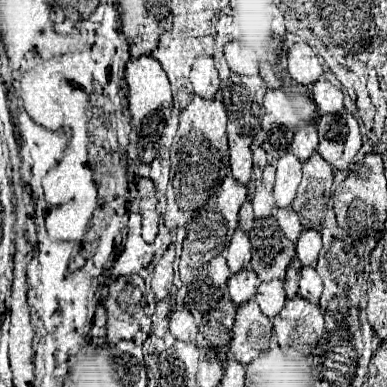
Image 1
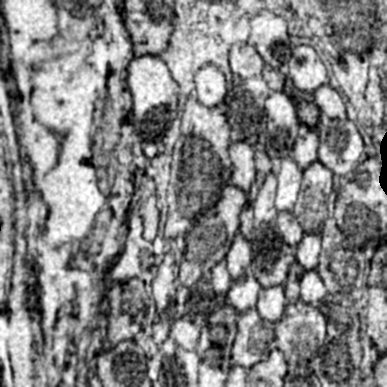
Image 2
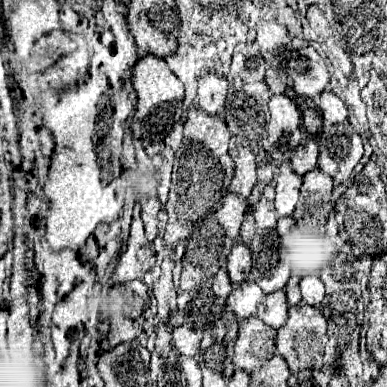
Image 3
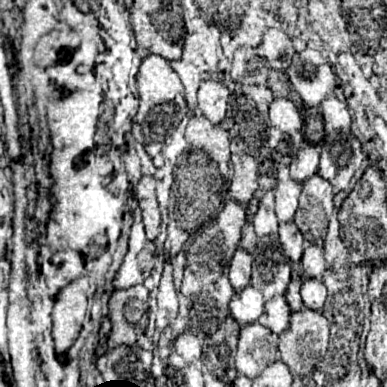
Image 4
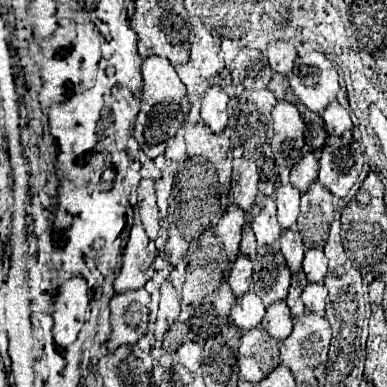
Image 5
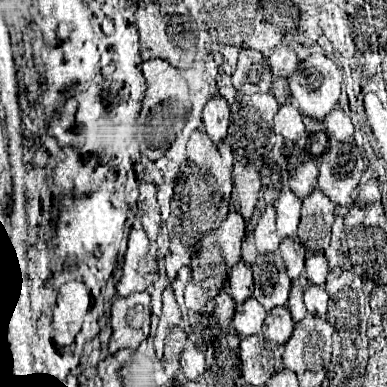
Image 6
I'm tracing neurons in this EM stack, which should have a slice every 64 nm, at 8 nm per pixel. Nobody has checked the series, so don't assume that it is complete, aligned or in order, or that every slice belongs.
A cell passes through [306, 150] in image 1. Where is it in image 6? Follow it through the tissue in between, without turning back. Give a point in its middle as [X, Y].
[303, 182]

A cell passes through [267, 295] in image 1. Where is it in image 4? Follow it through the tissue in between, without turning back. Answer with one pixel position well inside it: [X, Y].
[277, 315]

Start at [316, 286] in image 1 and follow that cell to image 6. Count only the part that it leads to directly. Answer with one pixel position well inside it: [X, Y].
[316, 299]

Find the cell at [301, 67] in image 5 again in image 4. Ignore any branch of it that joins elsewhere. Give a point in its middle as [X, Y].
[312, 78]

